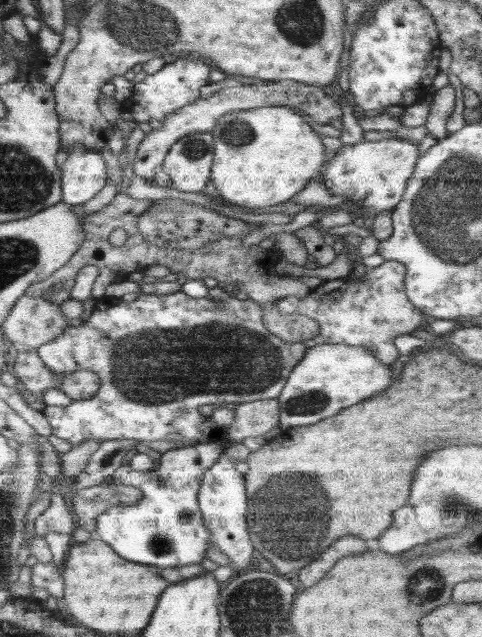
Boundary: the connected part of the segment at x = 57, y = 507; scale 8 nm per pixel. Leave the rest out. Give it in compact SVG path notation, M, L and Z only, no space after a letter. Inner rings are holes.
M51 494L51 505L36 518L35 533L42 536L49 531L72 534L76 520L72 515L65 494Z

